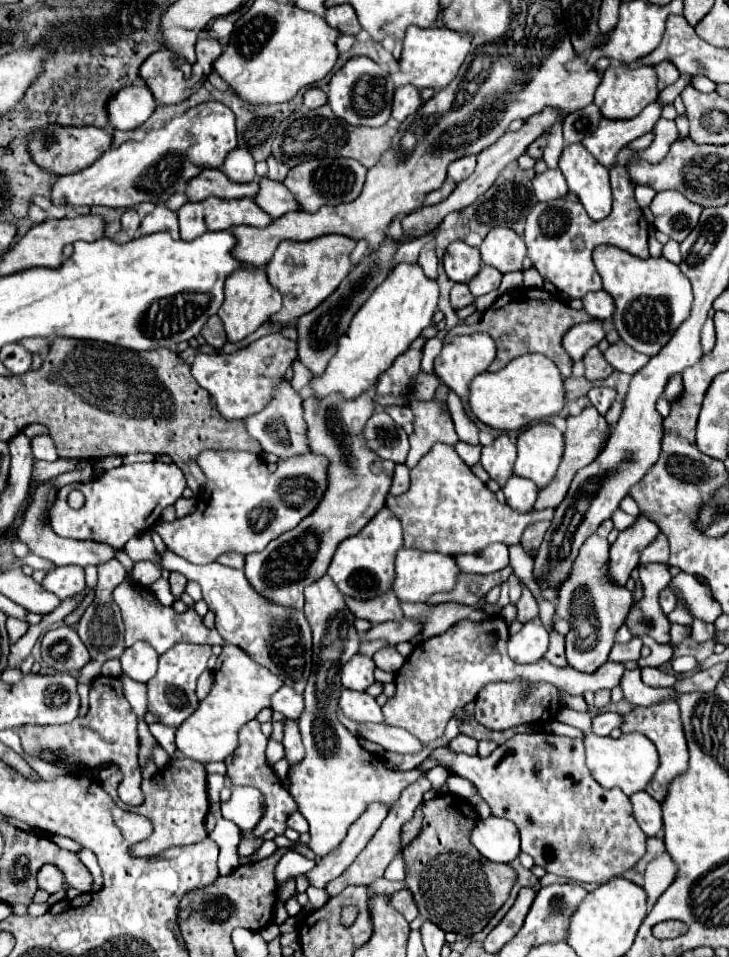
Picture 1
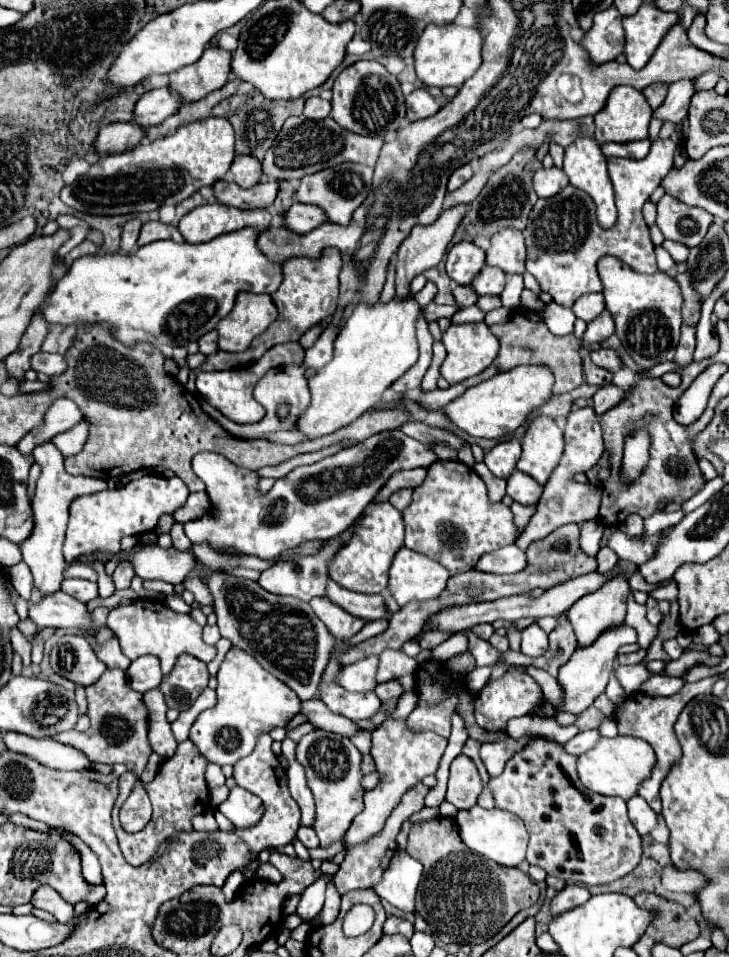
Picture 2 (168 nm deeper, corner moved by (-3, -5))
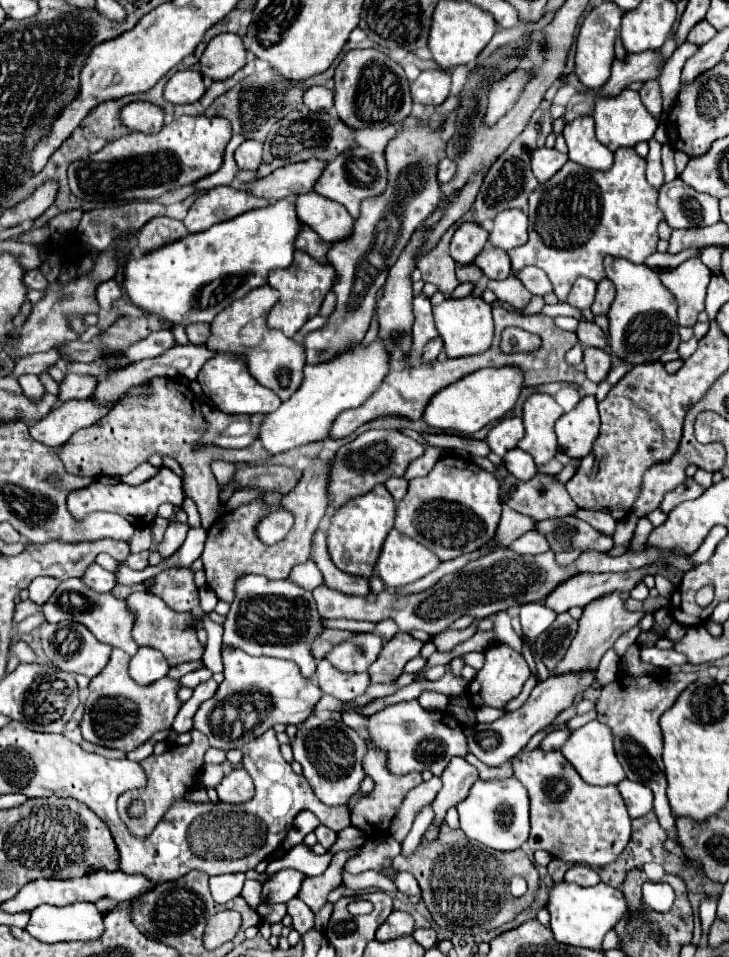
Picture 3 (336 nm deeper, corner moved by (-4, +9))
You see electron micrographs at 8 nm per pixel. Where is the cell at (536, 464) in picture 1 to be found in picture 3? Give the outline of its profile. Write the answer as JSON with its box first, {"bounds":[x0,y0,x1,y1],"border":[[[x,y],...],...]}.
{"bounds":[518,393,562,465],"border":[[[534,393],[526,399],[522,413],[526,435],[520,439],[518,447],[530,453],[536,465],[550,461],[556,455],[558,445],[554,423],[560,419],[562,413],[562,407],[554,401],[554,397],[546,393]]]}

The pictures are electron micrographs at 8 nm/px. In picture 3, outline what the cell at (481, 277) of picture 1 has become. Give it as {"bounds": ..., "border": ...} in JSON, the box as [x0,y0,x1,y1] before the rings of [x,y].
{"bounds":[474,245,512,279],"border":[[[490,245],[474,259],[474,263],[484,271],[488,279],[506,279],[512,271],[508,253]]]}

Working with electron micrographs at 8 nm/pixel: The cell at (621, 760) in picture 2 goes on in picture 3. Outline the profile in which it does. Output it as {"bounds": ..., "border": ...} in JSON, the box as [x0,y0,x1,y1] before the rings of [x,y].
{"bounds":[560,721,624,785],"border":[[[590,721],[584,727],[570,733],[566,743],[560,747],[560,753],[566,757],[566,761],[578,771],[578,775],[590,783],[590,785],[608,785],[608,783],[620,783],[624,779],[622,765],[616,759],[612,733],[606,725],[598,721]]]}

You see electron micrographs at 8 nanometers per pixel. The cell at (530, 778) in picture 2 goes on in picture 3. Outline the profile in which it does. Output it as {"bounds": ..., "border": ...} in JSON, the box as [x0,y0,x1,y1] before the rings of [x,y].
{"bounds":[514,749,630,867],"border":[[[542,749],[520,753],[514,759],[514,775],[530,793],[532,831],[528,845],[532,851],[544,849],[562,861],[594,867],[612,863],[628,845],[630,817],[616,785],[588,785],[576,769],[570,769],[560,751],[544,753]]]}

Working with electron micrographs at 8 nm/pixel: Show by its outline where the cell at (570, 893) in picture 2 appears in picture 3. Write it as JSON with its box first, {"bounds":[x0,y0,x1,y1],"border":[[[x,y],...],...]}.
{"bounds":[564,865,600,887],"border":[[[574,865],[566,871],[564,881],[568,883],[578,883],[582,887],[590,887],[590,885],[598,885],[600,883],[600,875],[596,873],[596,869],[588,867],[588,865]]]}

